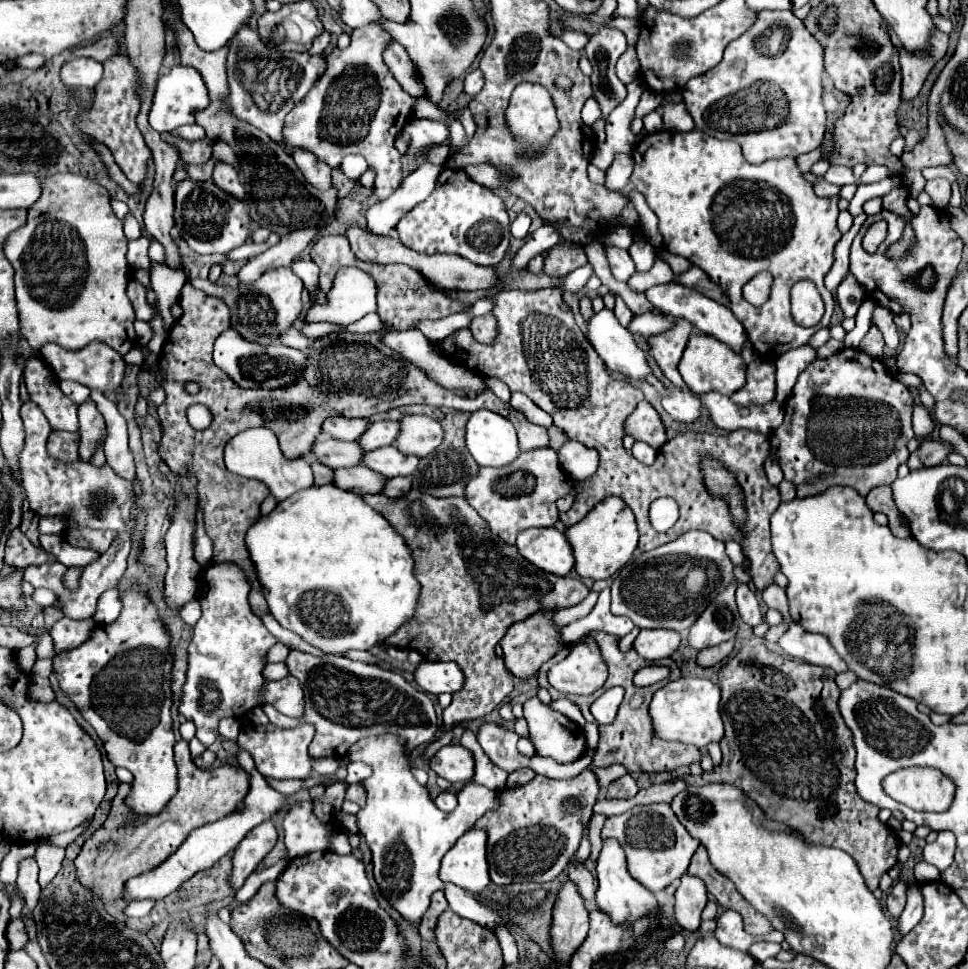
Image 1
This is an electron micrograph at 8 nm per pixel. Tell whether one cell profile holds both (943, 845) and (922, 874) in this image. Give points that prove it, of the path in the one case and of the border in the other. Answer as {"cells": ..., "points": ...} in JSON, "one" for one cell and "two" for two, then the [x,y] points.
{"cells":"two","points":[[921,859],[937,867],[937,869],[939,869],[940,872]]}

